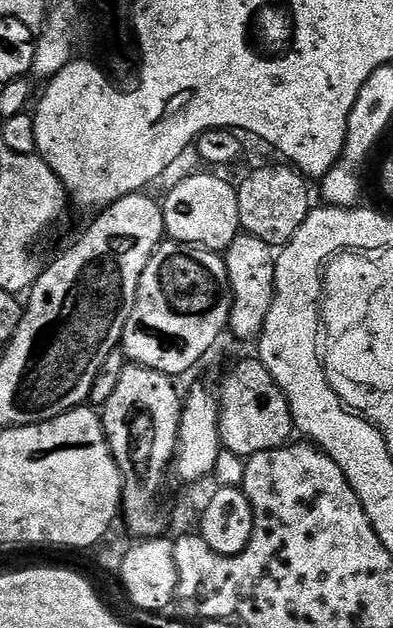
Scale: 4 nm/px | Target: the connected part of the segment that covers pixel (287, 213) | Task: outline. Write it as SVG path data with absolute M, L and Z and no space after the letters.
M259 167L247 175L247 180L237 187L237 213L239 226L246 234L265 241L272 249L282 249L301 229L307 214L313 209L311 195L307 192L308 180L294 167Z

